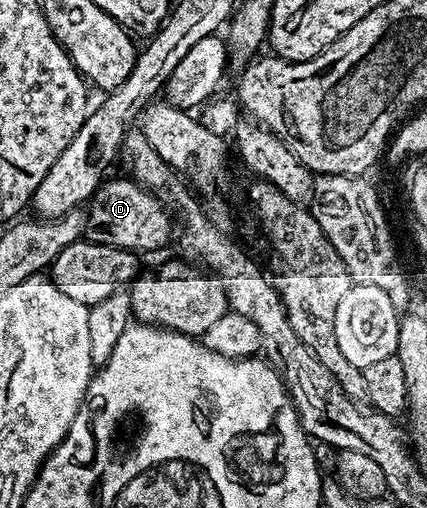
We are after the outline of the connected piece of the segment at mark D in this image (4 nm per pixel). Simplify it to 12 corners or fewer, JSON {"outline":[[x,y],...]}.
{"outline":[[135,179],[101,183],[87,242],[133,253],[174,235],[160,196]]}

